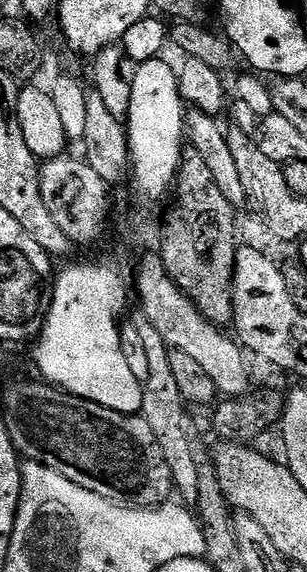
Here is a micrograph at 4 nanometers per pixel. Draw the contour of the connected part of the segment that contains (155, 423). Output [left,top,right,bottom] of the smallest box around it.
[134,315,198,507]

